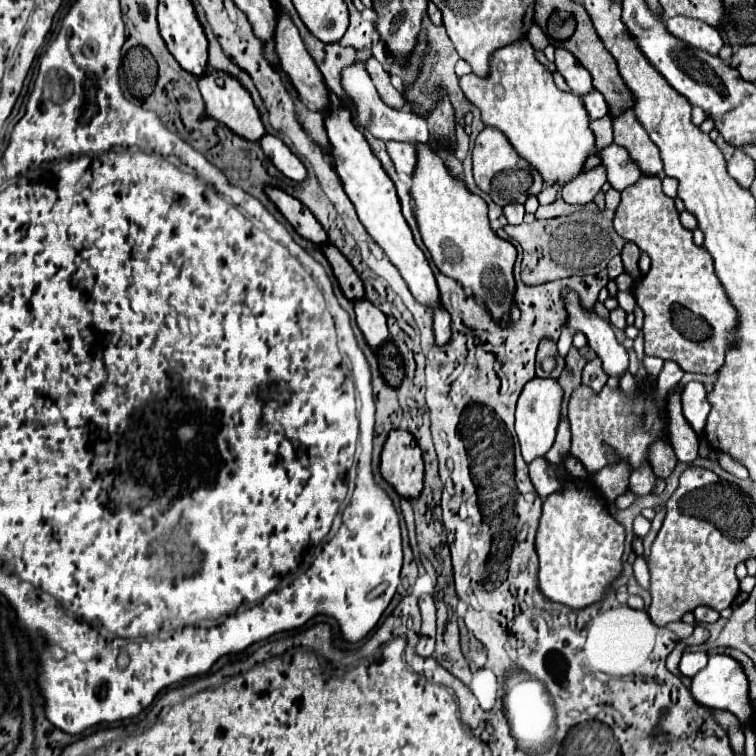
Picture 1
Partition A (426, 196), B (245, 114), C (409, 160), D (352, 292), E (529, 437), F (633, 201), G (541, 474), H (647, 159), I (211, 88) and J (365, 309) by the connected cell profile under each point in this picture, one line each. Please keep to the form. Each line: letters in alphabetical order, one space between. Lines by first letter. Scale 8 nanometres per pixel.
A
B I
C
D
E
F
G
H
J

